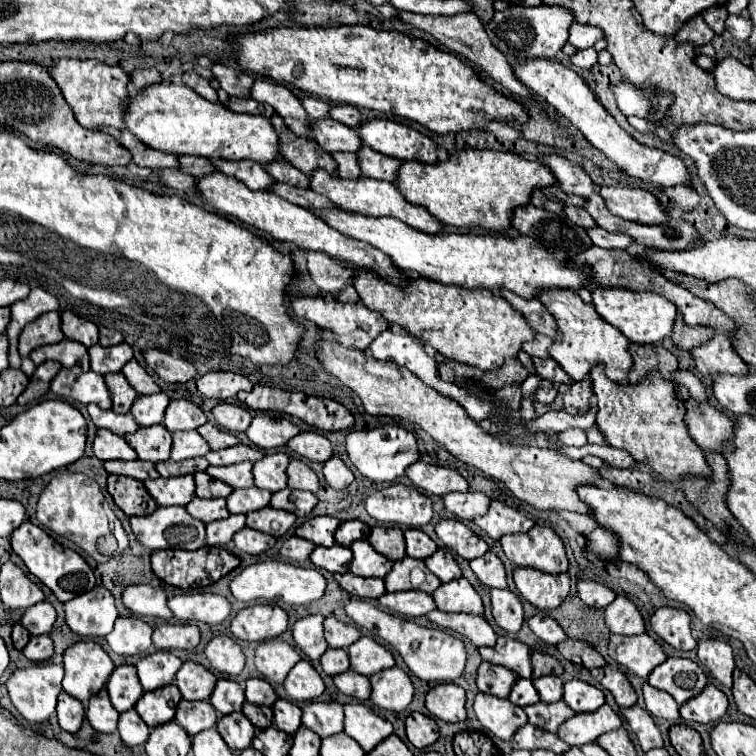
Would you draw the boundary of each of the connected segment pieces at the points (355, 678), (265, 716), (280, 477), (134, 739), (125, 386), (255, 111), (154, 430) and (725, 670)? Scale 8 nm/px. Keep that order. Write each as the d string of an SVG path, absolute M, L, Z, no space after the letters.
M346 671L346 673L340 673L338 677L334 677L334 685L344 693L344 695L350 695L350 697L356 697L358 701L366 701L370 699L370 693L372 693L372 687L370 687L370 681L368 677L356 673L356 671Z
M244 703L244 715L256 725L258 729L266 729L272 725L272 709L264 705L254 705L254 703Z
M270 453L264 455L262 461L256 461L254 465L254 477L256 477L256 487L266 489L270 493L282 491L286 487L286 467L290 463L290 457L286 453Z
M130 709L126 713L120 713L120 721L118 721L118 733L122 737L122 741L128 747L136 747L146 743L150 727L142 721L142 717L138 715L136 709Z
M108 373L104 379L106 379L106 385L112 395L112 411L128 413L134 399L138 397L138 393L130 387L130 383L126 381L126 377L122 373Z
M238 97L228 99L228 109L236 113L250 113L250 115L264 115L264 117L270 117L274 111L270 105L260 105L254 99L238 99Z
M164 425L140 427L136 433L130 433L124 439L138 453L138 459L152 461L152 463L170 459L172 437Z
M706 639L698 643L696 651L700 663L712 673L712 677L722 685L732 687L732 671L736 667L732 647L720 639Z

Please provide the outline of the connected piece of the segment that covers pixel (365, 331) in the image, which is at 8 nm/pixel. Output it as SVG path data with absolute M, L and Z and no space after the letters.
M306 297L306 299L294 299L292 301L292 309L296 313L296 317L300 319L308 319L312 323L316 323L318 327L332 331L334 335L344 335L344 337L352 337L354 339L354 347L356 349L368 349L370 343L378 337L378 333L382 333L388 327L388 321L384 321L382 315L366 309L362 303L328 303L320 297Z

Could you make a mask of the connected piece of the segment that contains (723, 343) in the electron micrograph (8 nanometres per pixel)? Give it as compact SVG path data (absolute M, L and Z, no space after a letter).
M714 335L706 343L694 347L690 355L696 361L696 369L704 377L712 377L718 371L720 373L740 373L740 375L748 373L746 363L736 355L736 351L732 349L732 341L726 339L726 335Z

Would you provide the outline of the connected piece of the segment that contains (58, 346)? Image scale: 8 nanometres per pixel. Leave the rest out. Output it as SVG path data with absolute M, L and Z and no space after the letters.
M64 339L60 343L54 343L54 345L46 345L46 347L38 347L32 351L32 361L36 365L48 361L48 359L54 359L58 361L62 367L74 367L74 365L80 365L82 369L90 369L90 361L88 361L88 349L78 343L78 341L70 341L70 339Z

